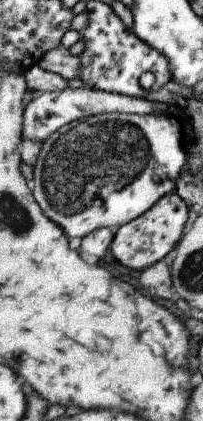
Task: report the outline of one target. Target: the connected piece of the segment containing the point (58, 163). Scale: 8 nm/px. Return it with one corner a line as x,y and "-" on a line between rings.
175,111
143,116
107,113
68,122
39,147
32,165
33,198
41,212
53,220
67,238
82,238
100,228
116,230
148,211
167,192
175,190
176,180
186,164
182,129

